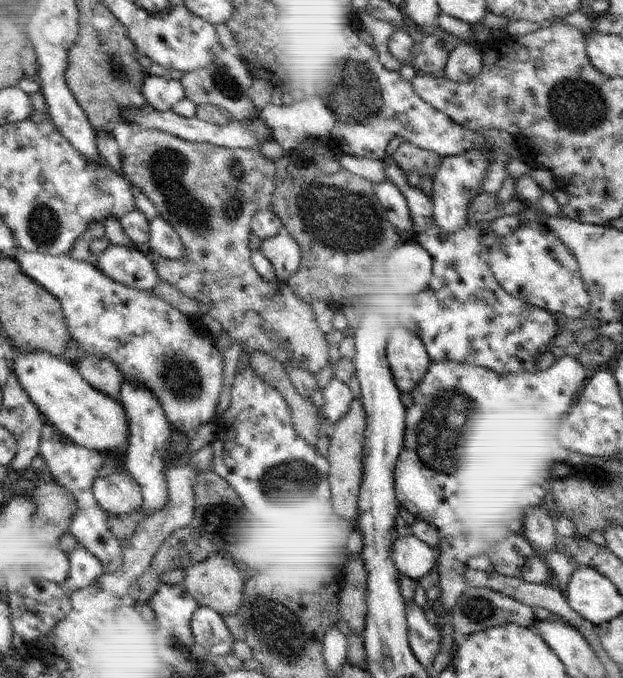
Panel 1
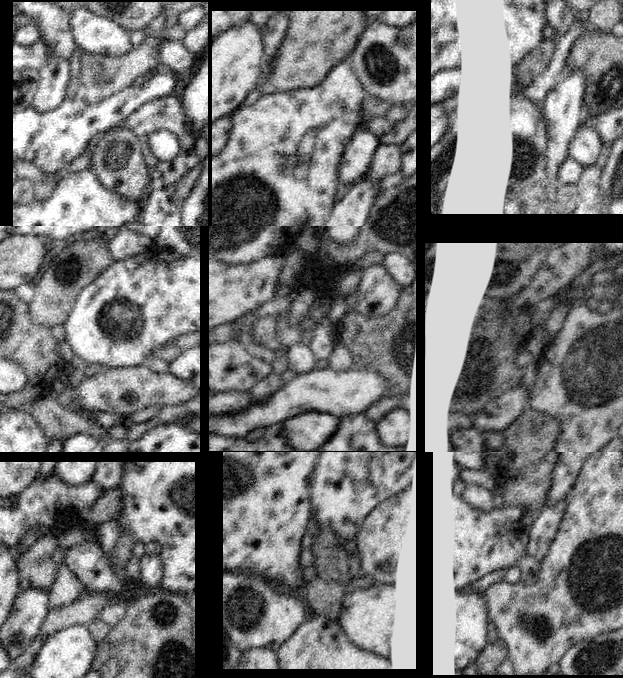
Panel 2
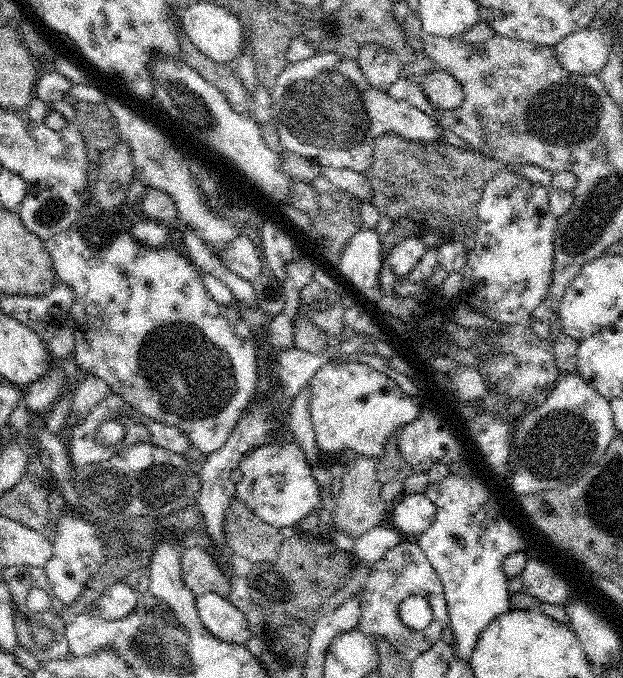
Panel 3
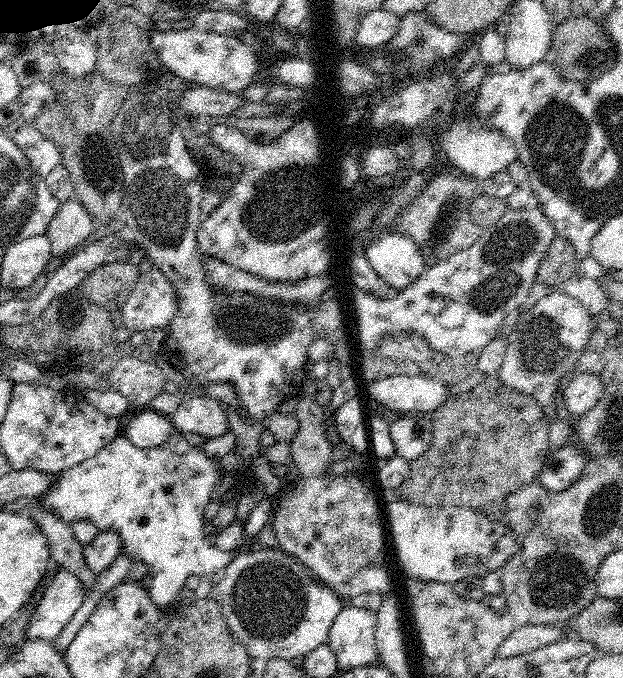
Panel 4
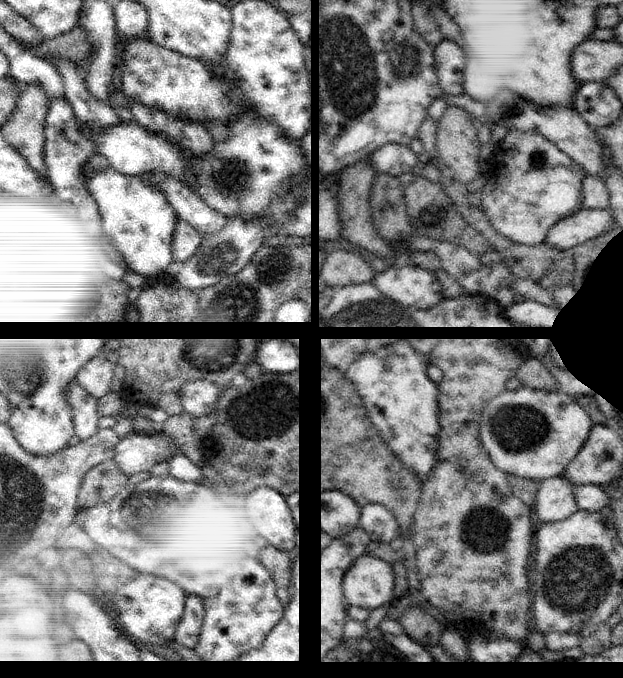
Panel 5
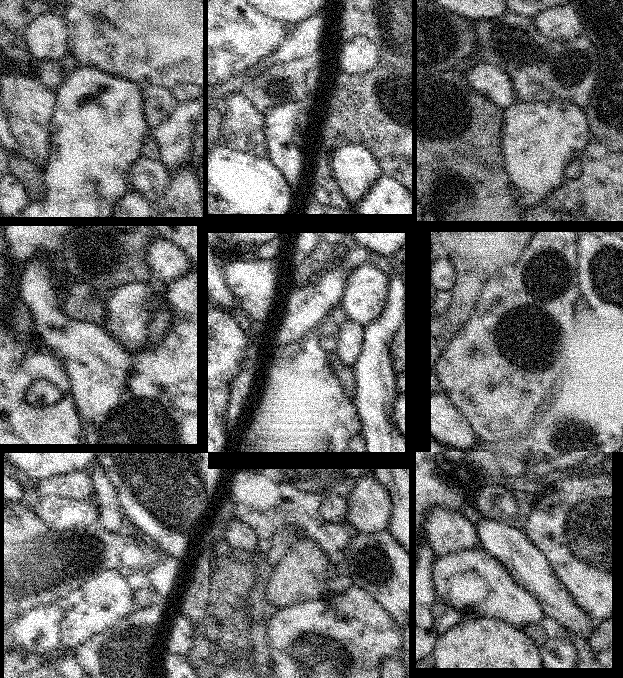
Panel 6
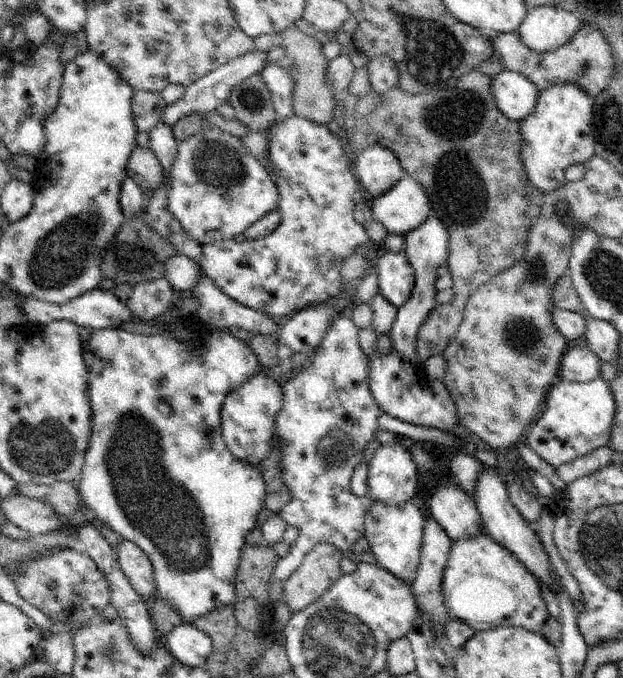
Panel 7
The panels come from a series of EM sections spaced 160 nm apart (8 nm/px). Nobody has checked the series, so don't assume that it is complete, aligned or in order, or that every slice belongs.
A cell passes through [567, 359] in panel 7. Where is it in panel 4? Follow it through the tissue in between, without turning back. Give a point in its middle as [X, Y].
[351, 638]

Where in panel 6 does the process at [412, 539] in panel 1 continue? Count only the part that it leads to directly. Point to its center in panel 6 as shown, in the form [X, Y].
[370, 507]

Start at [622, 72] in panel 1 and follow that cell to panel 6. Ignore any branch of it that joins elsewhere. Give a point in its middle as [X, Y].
[561, 24]

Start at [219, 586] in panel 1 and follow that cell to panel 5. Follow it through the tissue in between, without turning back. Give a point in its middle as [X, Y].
[342, 267]

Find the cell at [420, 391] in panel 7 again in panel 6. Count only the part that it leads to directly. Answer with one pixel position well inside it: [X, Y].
[448, 425]

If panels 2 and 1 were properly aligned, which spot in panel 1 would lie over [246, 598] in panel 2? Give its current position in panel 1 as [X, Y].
[573, 428]

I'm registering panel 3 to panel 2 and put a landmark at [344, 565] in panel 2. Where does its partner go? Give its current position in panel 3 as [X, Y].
[537, 335]

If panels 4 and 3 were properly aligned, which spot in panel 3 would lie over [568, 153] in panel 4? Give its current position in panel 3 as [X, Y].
[130, 70]

